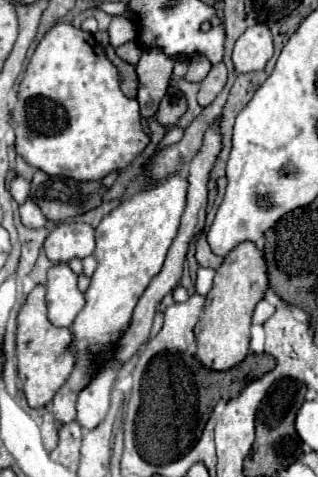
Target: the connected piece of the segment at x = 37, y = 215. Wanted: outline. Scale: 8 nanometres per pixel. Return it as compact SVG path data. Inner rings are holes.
M28 199L26 203L20 205L20 217L22 217L22 223L26 227L30 227L30 229L36 229L36 227L44 227L46 225L46 217L42 215L40 207L32 199Z

